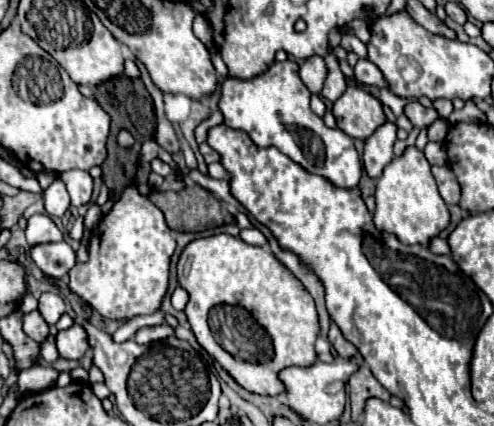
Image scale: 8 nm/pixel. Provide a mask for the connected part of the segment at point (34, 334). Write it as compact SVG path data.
M34 310L30 314L24 314L24 332L34 342L46 340L46 336L48 336L48 324L44 322L44 318L40 316L38 310Z

